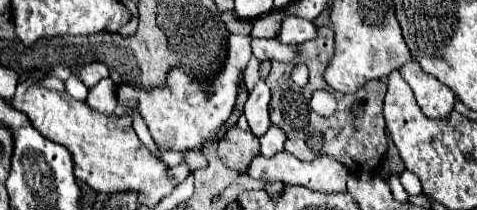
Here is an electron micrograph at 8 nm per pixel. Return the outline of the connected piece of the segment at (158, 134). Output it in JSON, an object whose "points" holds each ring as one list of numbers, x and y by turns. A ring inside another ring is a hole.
{"points":[[228,34,228,46,226,46,226,58,222,62,222,68,212,76,212,84,216,86,212,98,204,98,204,94,200,94,200,90,196,90,196,80,192,76,188,76,182,68,174,66,168,76,166,82,152,88,150,92,142,90,142,88,134,88,128,84,120,84,116,86,116,96,118,102,126,102,130,98,138,100,138,110,144,116,148,130,156,142,158,148,164,150,194,150,198,148,216,128,220,128,220,124,230,116,232,106,236,102,236,80,242,74,242,70,246,68,246,62,252,56,250,50,250,36,236,36,236,34]]}

